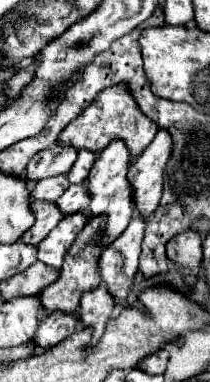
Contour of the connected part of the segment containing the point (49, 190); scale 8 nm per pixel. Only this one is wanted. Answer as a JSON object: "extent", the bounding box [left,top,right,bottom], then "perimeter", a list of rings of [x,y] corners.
{"extent":[31,169,72,201],"perimeter":[[[69,169],[69,173],[67,173],[67,179],[65,179],[65,175],[61,175],[61,177],[57,177],[57,179],[41,179],[41,181],[37,181],[35,185],[33,185],[33,189],[31,189],[31,199],[37,199],[37,201],[55,201],[57,199],[57,195],[61,195],[61,191],[65,191],[65,187],[69,185],[71,177],[72,177],[72,169]]]}

